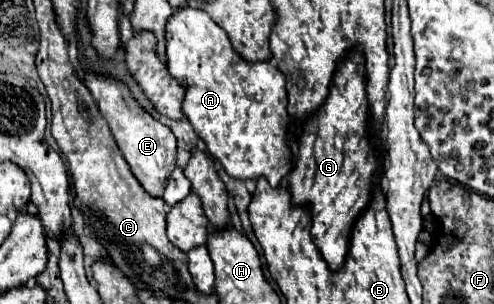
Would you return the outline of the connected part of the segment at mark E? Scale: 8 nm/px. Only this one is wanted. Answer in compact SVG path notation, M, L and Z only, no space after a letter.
M86 74L86 86L94 98L98 98L98 108L106 118L116 144L120 146L132 174L138 178L140 186L152 194L154 198L162 198L164 186L176 168L176 138L172 130L158 120L154 120L148 112L144 112L138 102L130 96L130 90L112 78L102 78L94 74Z

